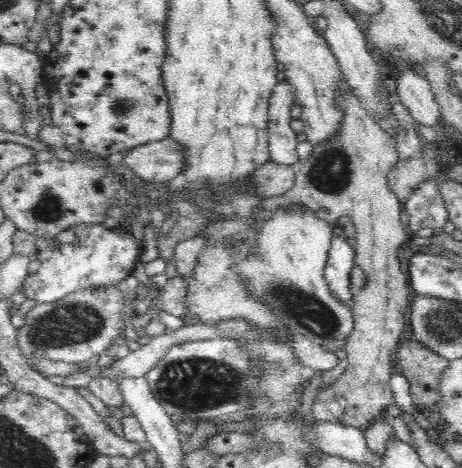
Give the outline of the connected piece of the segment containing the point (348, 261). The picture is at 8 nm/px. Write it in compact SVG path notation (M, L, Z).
M338 233L332 240L328 259L326 259L326 268L324 268L324 277L331 294L349 307L353 305L354 300L354 294L350 291L350 272L356 262L355 248L352 248L350 243Z

